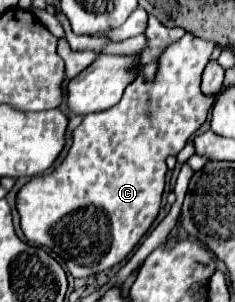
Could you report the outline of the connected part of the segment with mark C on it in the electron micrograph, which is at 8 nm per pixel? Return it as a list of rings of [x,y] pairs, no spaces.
[[[184,34],[182,40],[178,40],[176,44],[172,44],[160,58],[158,58],[158,70],[156,70],[156,76],[154,80],[146,80],[142,74],[138,74],[138,78],[126,88],[122,100],[114,106],[114,108],[108,108],[108,110],[102,110],[102,112],[94,112],[94,114],[88,114],[84,116],[84,122],[74,130],[74,144],[66,156],[66,160],[50,174],[46,176],[34,176],[28,184],[24,184],[16,196],[16,208],[20,212],[20,218],[22,218],[22,232],[28,240],[28,244],[36,244],[36,246],[46,246],[50,248],[52,252],[56,252],[58,256],[62,256],[62,262],[64,262],[64,270],[74,278],[92,278],[112,266],[116,266],[118,262],[122,262],[132,250],[134,246],[142,240],[142,236],[148,232],[148,228],[152,226],[152,222],[156,220],[158,216],[158,210],[160,210],[160,204],[162,204],[162,192],[164,192],[164,176],[166,176],[166,158],[170,154],[178,154],[186,142],[192,138],[192,134],[206,122],[206,116],[208,116],[208,110],[212,106],[212,98],[208,96],[200,96],[200,76],[204,72],[204,66],[208,64],[208,58],[212,54],[216,46],[212,46],[210,42],[206,40],[200,40],[192,34]]]

